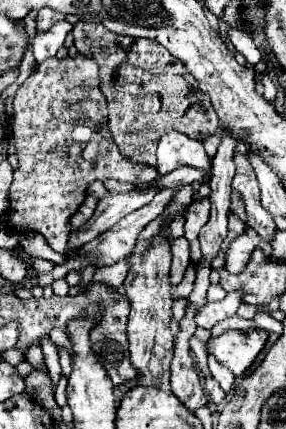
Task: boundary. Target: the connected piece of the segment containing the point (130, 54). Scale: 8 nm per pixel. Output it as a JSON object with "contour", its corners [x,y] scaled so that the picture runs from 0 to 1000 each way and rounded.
{"contour":[[[276,49],[255,63],[255,86],[262,86],[269,119],[297,119],[346,147],[353,212],[381,245],[388,315],[416,343],[423,361],[437,361],[465,380],[549,389],[549,366],[542,366],[549,333],[556,333],[563,315],[577,315],[605,301],[633,305],[661,319],[682,319],[696,329],[710,329],[717,319],[745,315],[766,301],[766,273],[745,259],[738,231],[710,212],[689,207],[689,189],[675,184],[675,175],[661,175],[654,156],[626,138],[591,128],[591,119],[577,119],[563,105],[528,100],[521,91],[451,91],[451,86],[395,82],[388,72],[367,72],[367,63],[339,58],[339,54],[304,54],[304,49]]]}

